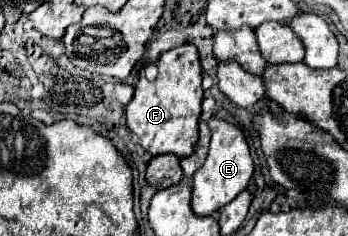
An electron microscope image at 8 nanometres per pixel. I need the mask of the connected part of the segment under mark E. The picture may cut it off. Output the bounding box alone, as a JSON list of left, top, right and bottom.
[192,119,254,217]

